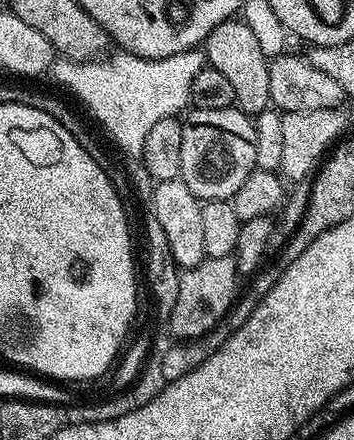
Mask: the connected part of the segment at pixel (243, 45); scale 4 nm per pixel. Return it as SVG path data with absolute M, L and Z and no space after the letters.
M234 17L215 25L205 39L203 52L208 66L219 69L235 89L235 106L244 115L255 117L261 111L270 110L271 77L269 76L270 56L259 49L259 40L251 34L244 18Z

